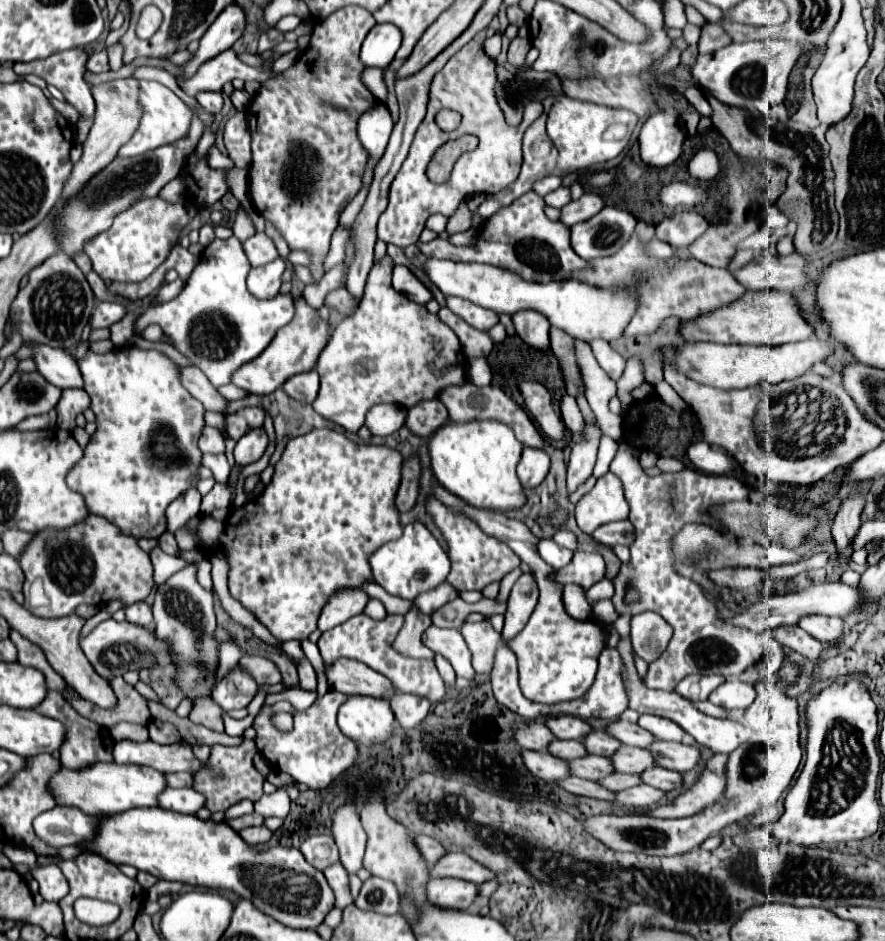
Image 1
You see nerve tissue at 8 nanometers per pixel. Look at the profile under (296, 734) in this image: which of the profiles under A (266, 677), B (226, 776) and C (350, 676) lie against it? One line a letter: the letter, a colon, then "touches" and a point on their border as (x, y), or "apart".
A: apart
B: touches (255, 745)
C: touches (338, 691)

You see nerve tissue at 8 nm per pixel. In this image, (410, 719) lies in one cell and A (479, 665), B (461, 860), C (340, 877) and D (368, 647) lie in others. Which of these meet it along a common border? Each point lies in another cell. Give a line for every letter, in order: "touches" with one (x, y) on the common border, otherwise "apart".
A: apart
B: apart
C: apart
D: touches (416, 694)

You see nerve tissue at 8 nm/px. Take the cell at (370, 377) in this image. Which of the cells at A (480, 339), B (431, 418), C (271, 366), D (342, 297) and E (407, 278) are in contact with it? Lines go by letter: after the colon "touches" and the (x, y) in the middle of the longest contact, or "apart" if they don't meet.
A: touches (455, 335)
B: touches (423, 401)
C: touches (323, 349)
D: touches (354, 311)
E: touches (401, 292)

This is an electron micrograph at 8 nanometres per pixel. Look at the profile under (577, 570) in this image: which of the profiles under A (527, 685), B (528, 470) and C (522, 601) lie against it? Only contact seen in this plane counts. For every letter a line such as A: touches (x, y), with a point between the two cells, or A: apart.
A: touches (556, 579)
B: apart
C: apart

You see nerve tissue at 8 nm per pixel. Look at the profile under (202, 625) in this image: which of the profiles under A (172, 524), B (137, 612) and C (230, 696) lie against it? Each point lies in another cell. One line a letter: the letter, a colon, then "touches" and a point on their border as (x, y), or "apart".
A: apart
B: touches (152, 614)
C: touches (215, 701)

